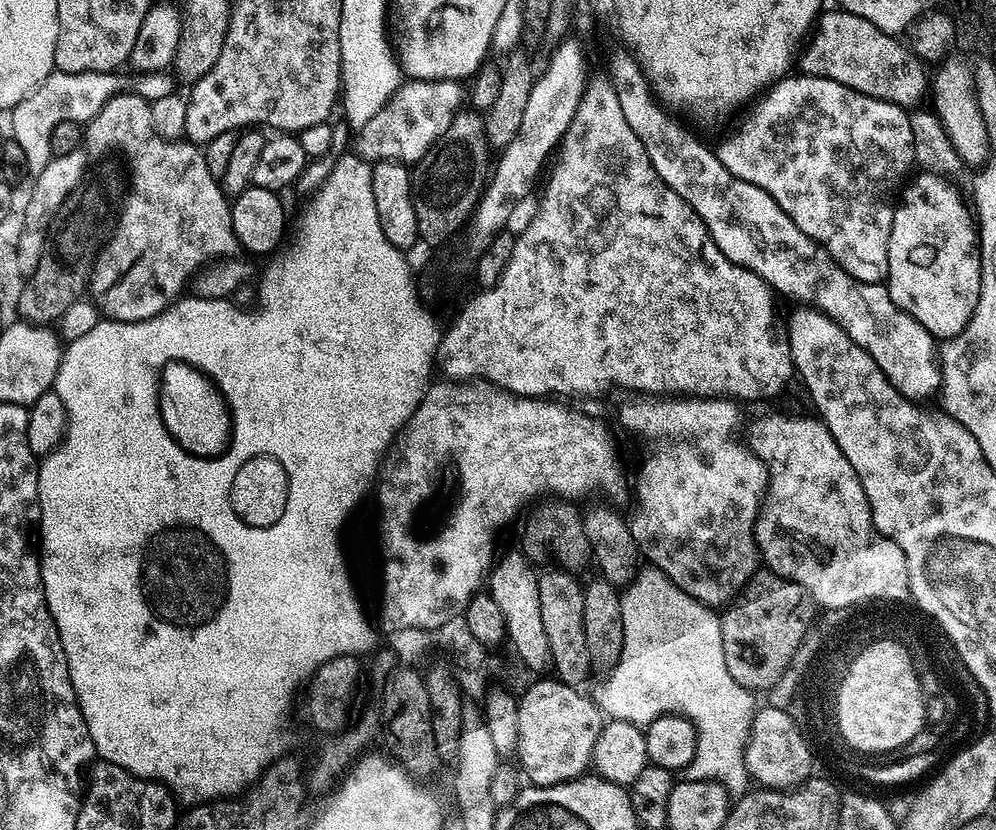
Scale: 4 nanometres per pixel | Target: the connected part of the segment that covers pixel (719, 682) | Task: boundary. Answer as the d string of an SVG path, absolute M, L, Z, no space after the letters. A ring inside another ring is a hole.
M676 587L676 598L666 598L666 602L650 602L650 596L652 594L640 594L640 602L625 602L620 598L620 610L621 610L621 630L622 641L620 650L617 653L617 659L613 663L613 666L609 669L608 678L602 679L592 690L593 700L601 711L609 718L613 720L629 721L631 724L636 724L640 727L646 728L649 724L652 724L660 716L664 715L683 715L687 717L697 728L696 735L696 752L695 757L688 764L684 770L684 776L687 780L716 780L723 784L727 789L728 795L731 799L737 800L745 795L750 788L750 777L748 775L748 768L745 766L744 758L744 745L747 744L749 728L752 725L752 719L755 716L756 705L751 702L749 692L746 688L738 688L737 684L734 684L731 680L731 676L728 676L727 667L723 659L724 653L722 653L721 645L721 622L720 616L711 609L707 604L702 604L694 599L692 595L686 594L680 587Z

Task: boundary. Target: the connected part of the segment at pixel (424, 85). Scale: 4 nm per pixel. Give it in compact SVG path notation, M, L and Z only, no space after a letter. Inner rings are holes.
M408 80L401 83L394 95L378 113L361 124L357 153L369 162L397 160L415 164L428 152L437 138L449 129L450 122L461 111L464 102L462 87L454 80Z

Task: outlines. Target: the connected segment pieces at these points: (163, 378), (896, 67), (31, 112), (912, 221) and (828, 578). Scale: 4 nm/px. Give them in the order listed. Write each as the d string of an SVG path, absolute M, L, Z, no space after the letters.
M172 360L160 371L160 413L172 439L193 456L221 455L232 439L232 414L219 388L198 368Z
M821 11L799 53L798 68L800 64L799 71L803 75L830 78L842 82L842 86L850 86L850 90L901 106L914 104L923 96L925 99L925 65L907 43L900 41L899 44L893 33L878 30L874 22L866 22L866 18L858 18L858 14L828 11Z
M53 71L52 75L46 78L46 82L38 86L38 90L31 92L11 109L12 132L10 136L18 142L18 146L22 146L22 154L26 154L24 168L32 176L42 174L42 170L46 170L46 166L52 161L50 134L54 131L54 126L58 126L58 122L92 120L112 96L119 96L124 92L120 86L120 75L117 80L112 80L115 73Z
M918 176L903 189L894 210L886 287L898 308L915 318L933 338L945 341L960 336L972 321L980 285L924 284L924 276L975 277L980 270L978 227L973 209L960 197L955 183L941 176Z
M768 416L765 420L760 420L752 428L751 447L757 456L763 460L764 465L768 467L768 494L766 503L762 508L762 515L756 525L756 543L760 550L763 563L769 569L778 574L792 572L796 576L802 576L804 580L810 582L810 586L816 595L821 599L831 599L840 604L848 604L848 601L856 600L856 596L904 596L904 583L908 580L908 571L906 570L906 554L898 550L898 546L890 538L886 538L874 526L872 521L872 511L870 502L862 490L862 482L858 482L858 474L854 474L854 466L846 462L846 454L838 450L838 442L830 434L830 430L819 418L792 418L790 416Z

